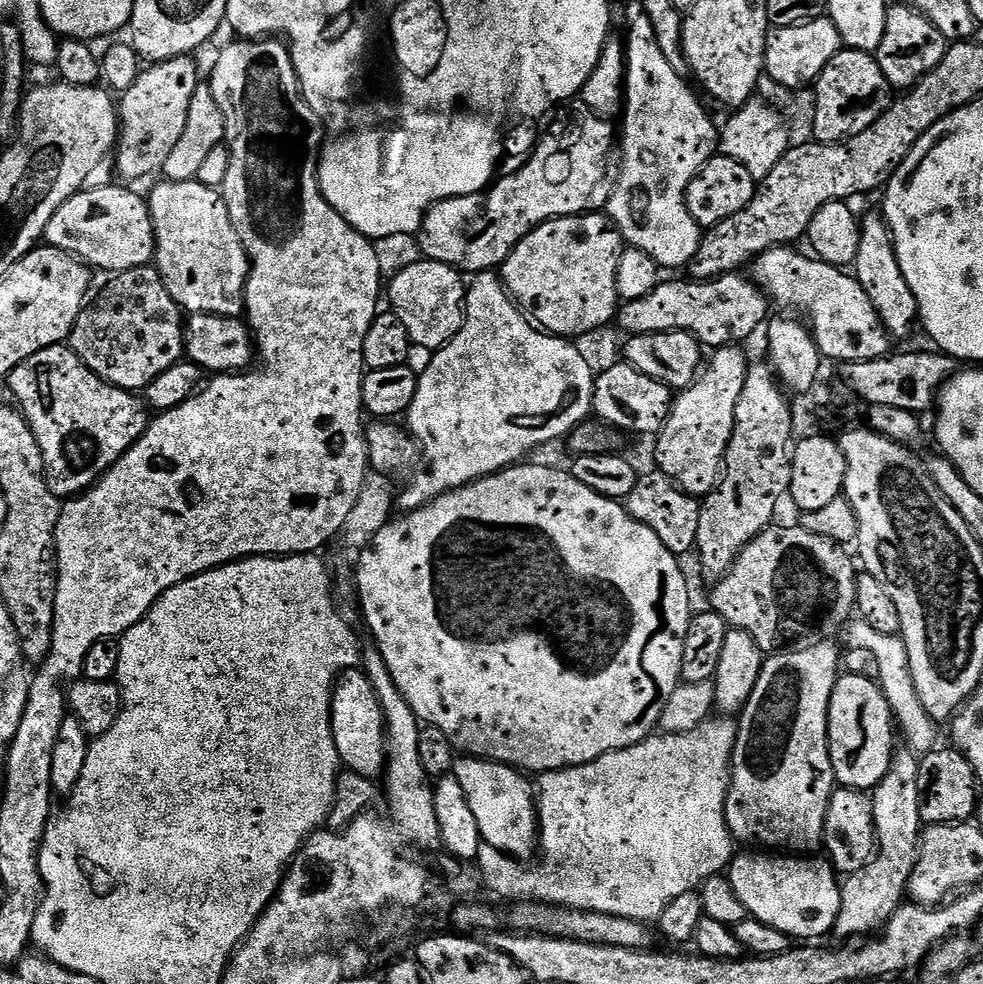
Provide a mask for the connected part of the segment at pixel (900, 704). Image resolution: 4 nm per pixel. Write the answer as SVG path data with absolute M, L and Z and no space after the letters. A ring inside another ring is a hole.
M862 622L853 623L847 632L848 642L846 644L848 648L865 648L877 656L884 697L888 699L889 704L894 709L894 720L902 731L903 739L904 736L908 739L907 747L917 754L927 754L933 751L938 744L936 741L938 724L937 721L930 718L930 714L926 714L926 710L918 698L918 690L914 690L910 662L903 639L900 636L878 634L878 630L872 629L871 626L866 626Z

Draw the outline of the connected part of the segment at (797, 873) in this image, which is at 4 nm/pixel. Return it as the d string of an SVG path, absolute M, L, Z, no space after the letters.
M800 854L756 855L760 856L737 855L726 869L728 881L732 883L732 893L740 899L745 913L751 919L762 922L766 926L774 926L774 930L782 930L782 934L800 942L819 941L816 940L819 936L824 936L827 932L831 933L835 929L842 906L840 893L842 884L827 859L812 860L816 858L805 858Z

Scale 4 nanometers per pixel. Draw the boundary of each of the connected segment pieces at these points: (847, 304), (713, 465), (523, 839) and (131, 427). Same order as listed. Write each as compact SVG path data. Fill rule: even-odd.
M792 246L771 248L757 256L750 272L755 283L764 290L773 305L781 304L792 314L799 314L812 329L812 337L825 361L855 362L857 360L883 360L889 355L890 337L870 302L870 294L862 290L855 275L835 268L825 260L803 256Z
M740 346L717 348L711 353L712 361L707 361L702 375L696 383L683 389L672 401L672 413L666 426L655 437L655 467L665 472L687 496L703 498L711 494L722 479L724 455L728 453L728 443L734 430L734 410L738 406L738 398L742 388L746 386L749 357L744 357L745 349Z
M460 758L457 759L455 766L452 767L452 775L458 778L458 783L462 785L462 790L466 790L466 802L470 802L470 810L474 810L474 819L478 822L478 830L480 831L481 841L485 845L488 844L492 848L497 848L497 853L503 854L505 856L510 856L513 858L525 858L532 851L537 851L538 848L538 800L534 795L534 788L528 785L529 777L527 775L521 774L517 769L507 768L504 764L496 764L492 760L482 760L479 758Z
M55 344L26 358L7 376L6 384L16 395L15 403L34 430L34 438L38 438L44 459L44 476L50 490L61 498L75 498L93 487L105 472L112 469L140 441L150 423L149 409L137 393L116 388L98 378L98 374L90 371L64 344Z

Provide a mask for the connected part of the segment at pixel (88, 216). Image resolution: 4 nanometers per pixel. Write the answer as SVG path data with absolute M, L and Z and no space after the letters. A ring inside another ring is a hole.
M110 183L105 188L98 190L81 190L66 202L62 202L62 206L58 206L54 218L50 218L50 222L46 226L42 237L43 243L47 247L60 248L63 252L69 252L76 259L84 261L89 269L101 268L102 271L108 272L107 274L151 265L156 254L156 231L148 209L148 201L143 195L140 197L138 193L131 192L128 189L131 187L116 187L115 183Z

